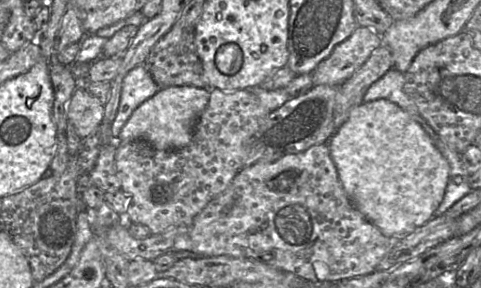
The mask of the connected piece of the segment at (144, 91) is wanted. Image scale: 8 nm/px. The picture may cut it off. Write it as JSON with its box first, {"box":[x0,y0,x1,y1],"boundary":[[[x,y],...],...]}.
{"box":[111,65,159,139],"boundary":[[[139,65],[126,74],[122,82],[117,114],[111,127],[114,138],[118,139],[133,111],[159,90],[145,65]]]}

